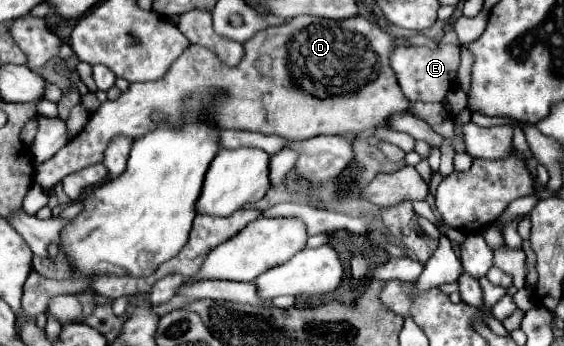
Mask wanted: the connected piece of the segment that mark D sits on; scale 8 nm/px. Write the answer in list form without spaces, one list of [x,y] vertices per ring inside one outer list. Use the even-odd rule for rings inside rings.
[[[295,16],[291,18],[285,26],[275,26],[275,28],[265,28],[265,30],[259,30],[255,36],[251,36],[247,42],[245,42],[245,56],[241,58],[241,62],[235,66],[235,68],[229,68],[229,66],[223,66],[223,62],[219,62],[219,58],[215,58],[215,54],[211,54],[211,50],[207,50],[205,46],[189,46],[181,58],[177,58],[177,62],[167,70],[167,74],[161,78],[161,80],[155,80],[155,82],[141,82],[141,84],[129,84],[127,92],[121,94],[121,98],[113,100],[113,102],[103,102],[87,120],[85,128],[69,142],[65,144],[65,148],[61,148],[57,154],[52,158],[40,164],[36,168],[35,181],[39,183],[45,190],[53,188],[57,182],[61,182],[67,174],[73,174],[85,166],[91,166],[91,164],[97,164],[103,160],[103,150],[107,148],[109,140],[115,136],[115,134],[125,134],[125,136],[131,136],[131,138],[141,138],[143,134],[151,132],[157,128],[155,120],[151,118],[153,112],[161,112],[165,114],[165,118],[173,124],[173,126],[183,126],[183,116],[185,114],[197,114],[199,118],[205,118],[207,122],[215,124],[217,128],[233,128],[233,130],[249,130],[249,132],[261,132],[261,134],[275,134],[275,136],[281,136],[281,138],[287,138],[287,140],[307,140],[307,138],[313,138],[313,136],[319,136],[319,134],[359,134],[359,132],[369,132],[377,126],[383,126],[387,122],[387,118],[395,112],[407,112],[407,106],[409,106],[409,100],[403,96],[397,80],[395,80],[395,72],[391,70],[389,66],[389,54],[393,50],[393,38],[383,32],[379,26],[371,24],[369,20],[365,20],[363,16],[355,16],[355,18],[349,18],[349,20],[325,20],[325,18],[315,18],[315,16]]]

